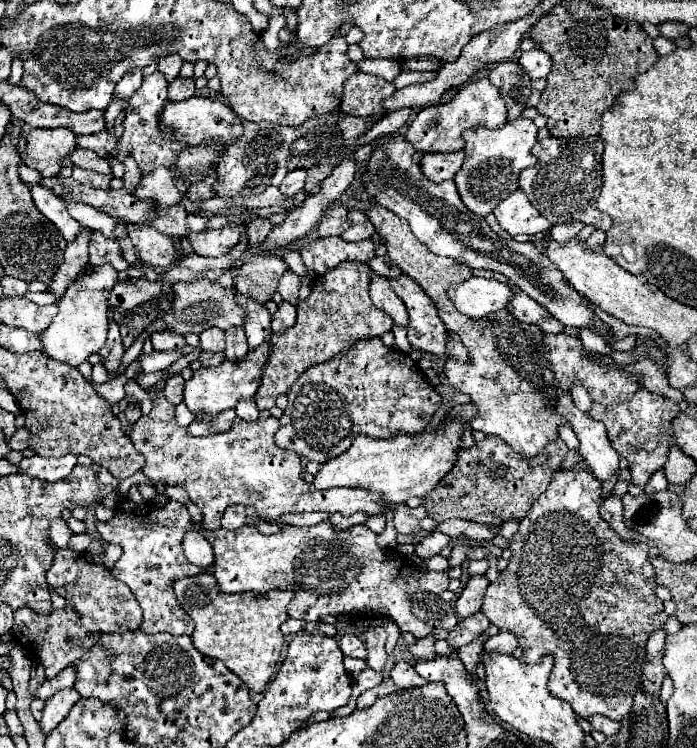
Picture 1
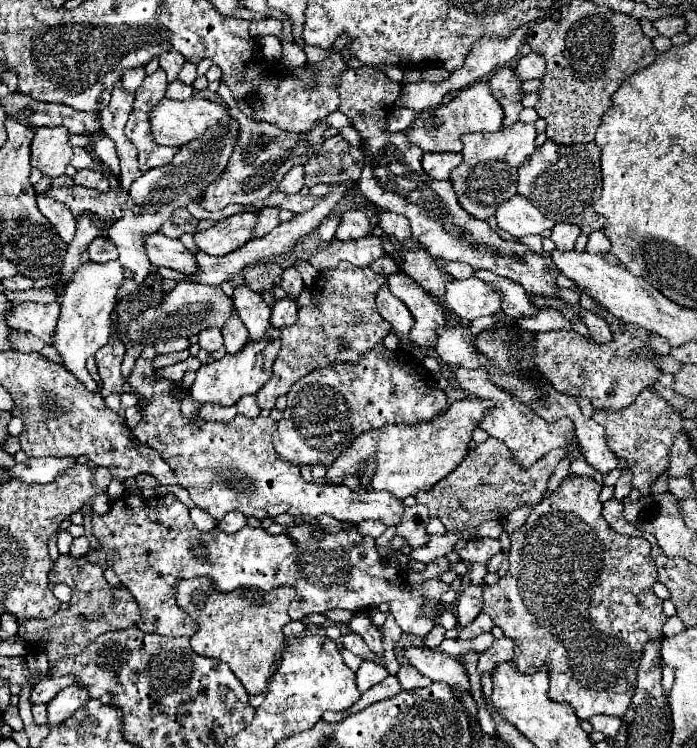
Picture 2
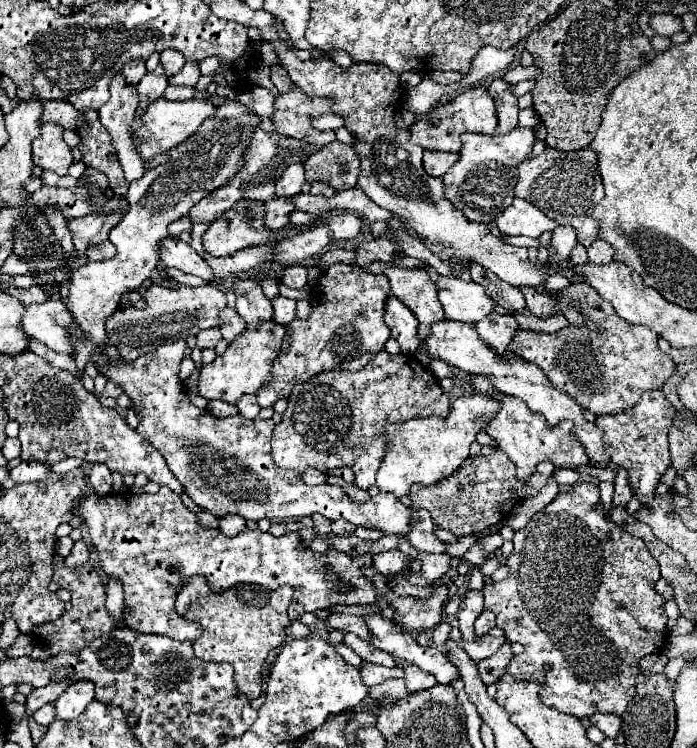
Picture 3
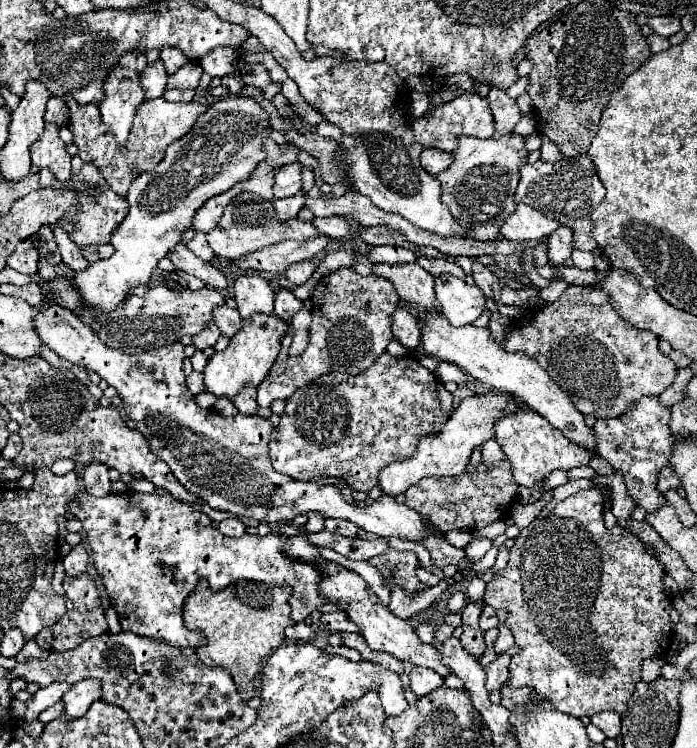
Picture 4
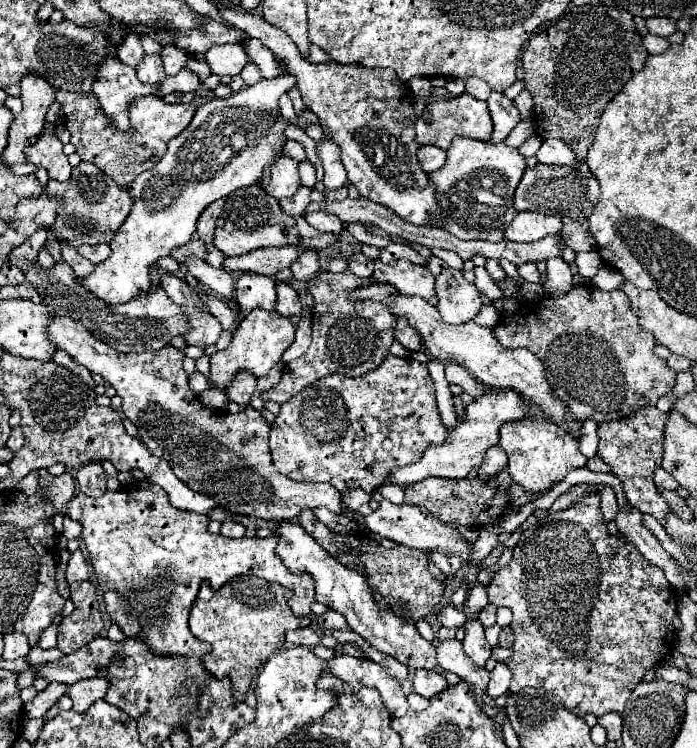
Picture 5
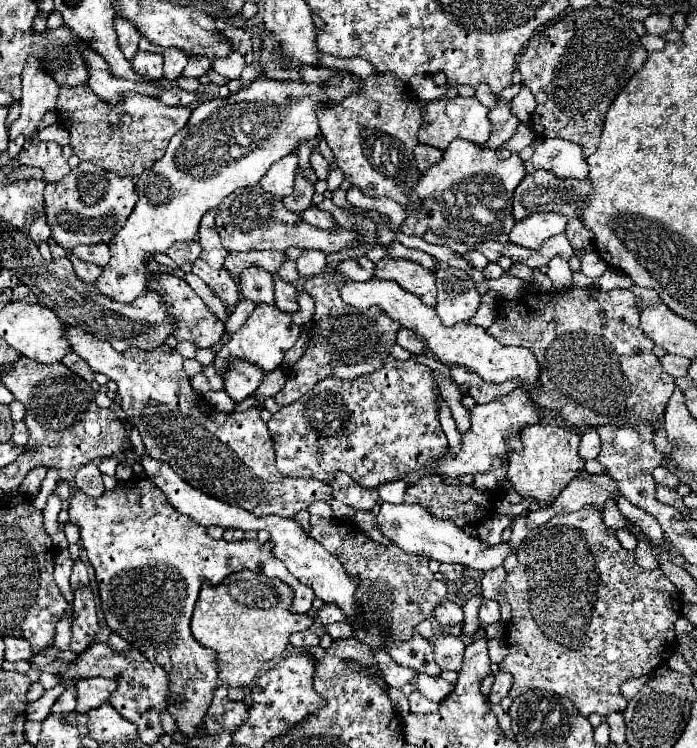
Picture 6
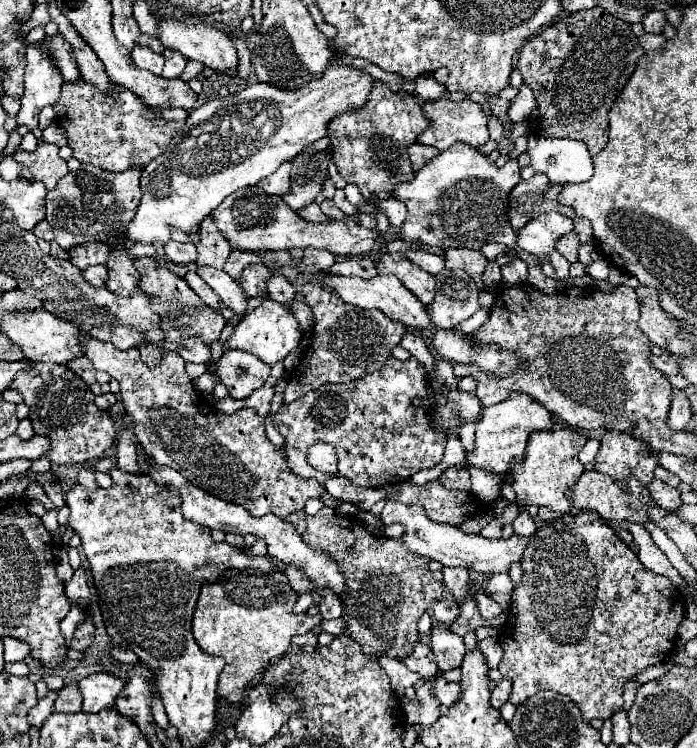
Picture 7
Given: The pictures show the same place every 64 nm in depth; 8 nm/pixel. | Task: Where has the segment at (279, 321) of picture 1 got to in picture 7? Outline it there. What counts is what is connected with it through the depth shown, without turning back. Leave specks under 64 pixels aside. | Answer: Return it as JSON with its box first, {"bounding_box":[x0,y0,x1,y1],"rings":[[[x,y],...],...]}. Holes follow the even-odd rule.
{"bounding_box":[268,274,296,306],"rings":[[[280,274],[270,276],[270,280],[268,280],[268,296],[270,296],[272,300],[288,306],[290,300],[294,298],[294,294],[296,294],[296,288],[294,288],[294,284],[292,284],[290,280],[286,280],[286,278],[280,276]]]}

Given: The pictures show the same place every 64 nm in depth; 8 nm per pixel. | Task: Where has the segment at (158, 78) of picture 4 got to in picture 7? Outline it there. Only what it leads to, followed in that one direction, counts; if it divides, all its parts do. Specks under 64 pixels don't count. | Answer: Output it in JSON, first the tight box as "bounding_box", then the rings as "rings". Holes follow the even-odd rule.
{"bounding_box":[132,46,164,76],"rings":[[[138,46],[138,48],[132,50],[132,58],[134,58],[138,68],[150,70],[156,76],[162,74],[162,66],[164,66],[164,56],[162,54],[156,54],[146,46]]]}

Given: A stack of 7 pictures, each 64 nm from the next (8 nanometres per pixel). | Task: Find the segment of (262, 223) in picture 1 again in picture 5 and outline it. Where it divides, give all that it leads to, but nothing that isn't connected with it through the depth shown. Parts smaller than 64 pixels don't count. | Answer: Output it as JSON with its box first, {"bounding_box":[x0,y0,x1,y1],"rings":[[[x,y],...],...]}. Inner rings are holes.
{"bounding_box":[280,186,312,216],"rings":[[[302,186],[302,188],[300,188],[296,194],[294,194],[294,196],[280,200],[280,206],[282,206],[282,210],[284,210],[286,214],[292,214],[292,216],[304,214],[306,206],[310,204],[310,192],[312,192],[312,188],[306,188],[306,186]]]}

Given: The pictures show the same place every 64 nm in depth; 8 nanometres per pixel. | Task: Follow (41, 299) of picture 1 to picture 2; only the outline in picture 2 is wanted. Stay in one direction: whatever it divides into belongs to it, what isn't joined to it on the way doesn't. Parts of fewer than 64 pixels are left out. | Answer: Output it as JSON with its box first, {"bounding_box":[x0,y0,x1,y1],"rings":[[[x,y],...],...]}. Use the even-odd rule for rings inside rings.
{"bounding_box":[4,288,58,302],"rings":[[[30,288],[24,292],[4,292],[10,302],[54,302],[58,300],[52,288]]]}

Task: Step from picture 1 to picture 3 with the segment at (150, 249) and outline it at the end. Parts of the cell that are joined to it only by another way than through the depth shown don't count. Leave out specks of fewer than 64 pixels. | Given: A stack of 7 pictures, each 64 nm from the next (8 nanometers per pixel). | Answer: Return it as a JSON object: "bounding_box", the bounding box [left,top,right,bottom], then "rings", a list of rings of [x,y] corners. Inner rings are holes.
{"bounding_box":[160,238,214,284],"rings":[[[166,238],[160,244],[160,262],[164,262],[166,266],[178,268],[186,274],[194,274],[200,276],[204,282],[212,284],[214,272],[208,268],[208,264],[180,238]]]}

